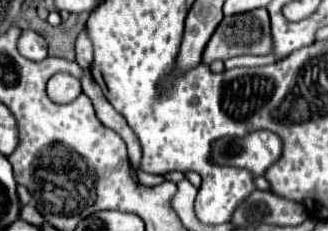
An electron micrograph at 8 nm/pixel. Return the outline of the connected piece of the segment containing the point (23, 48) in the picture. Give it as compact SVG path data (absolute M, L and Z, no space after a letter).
M23 29L19 39L17 39L17 49L23 57L31 61L41 61L47 57L47 41L39 33L31 29Z

